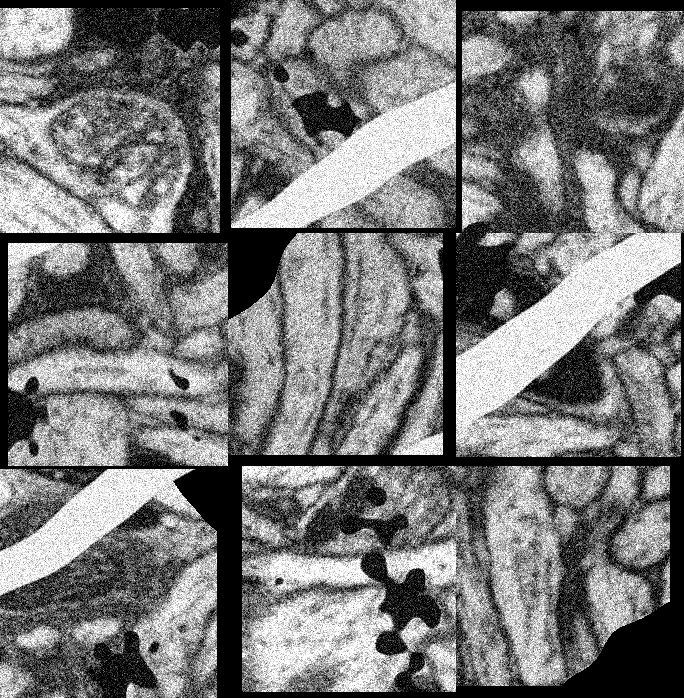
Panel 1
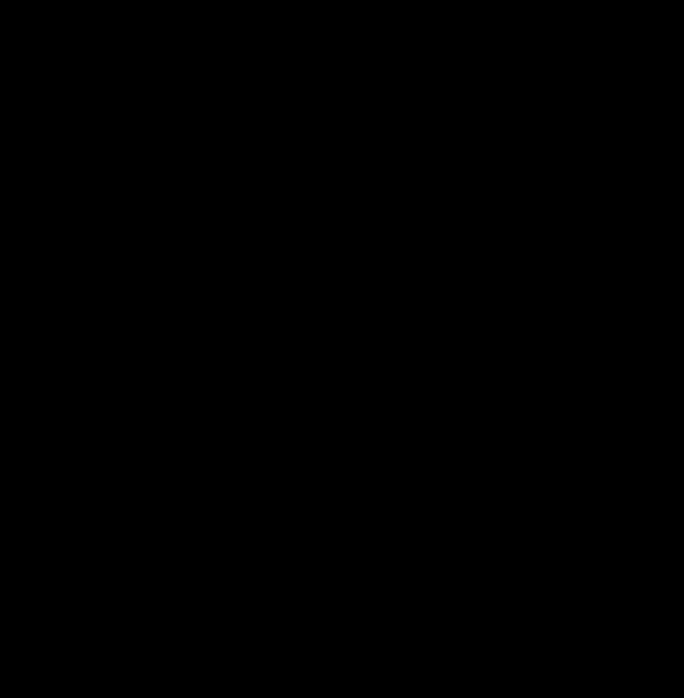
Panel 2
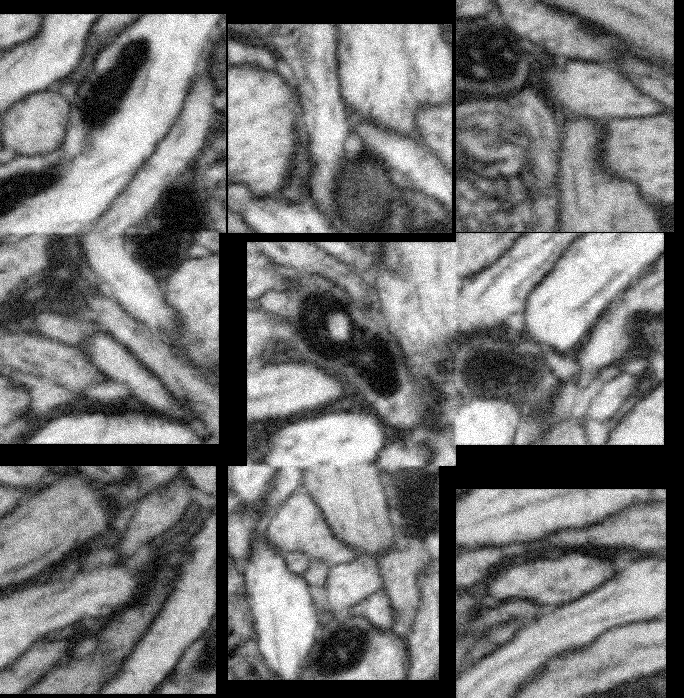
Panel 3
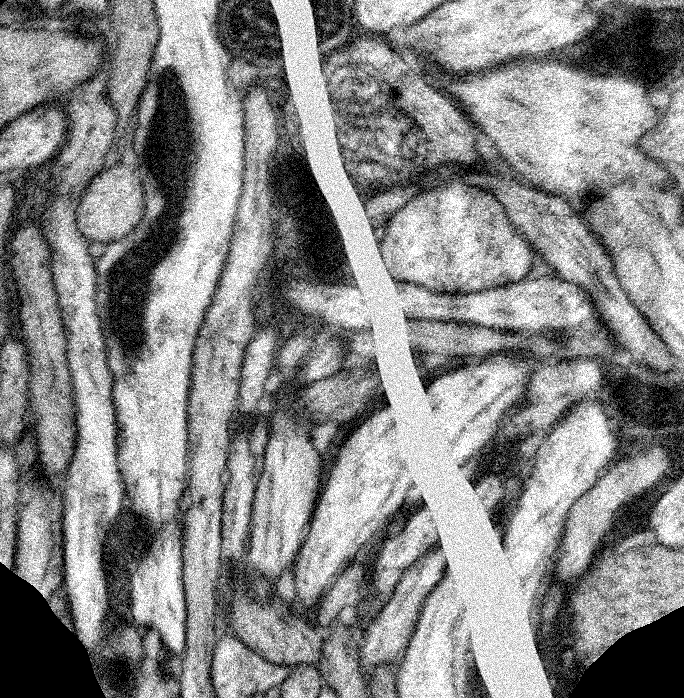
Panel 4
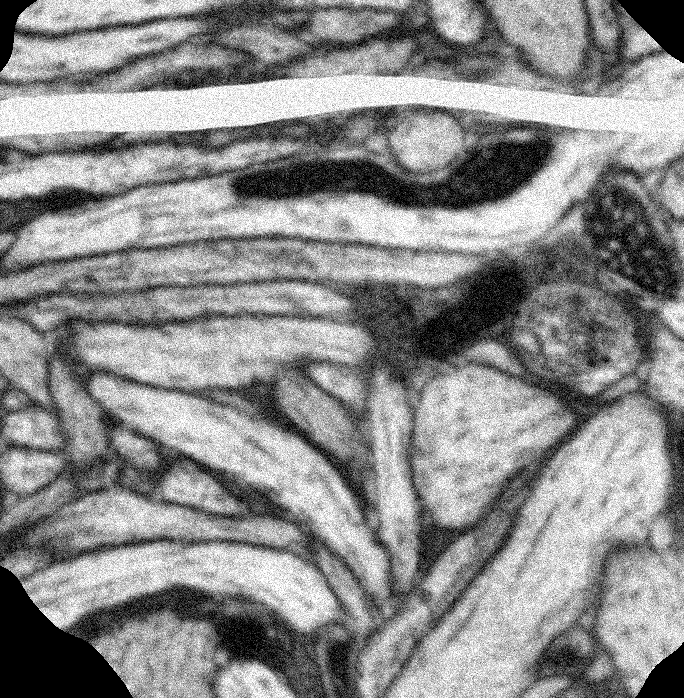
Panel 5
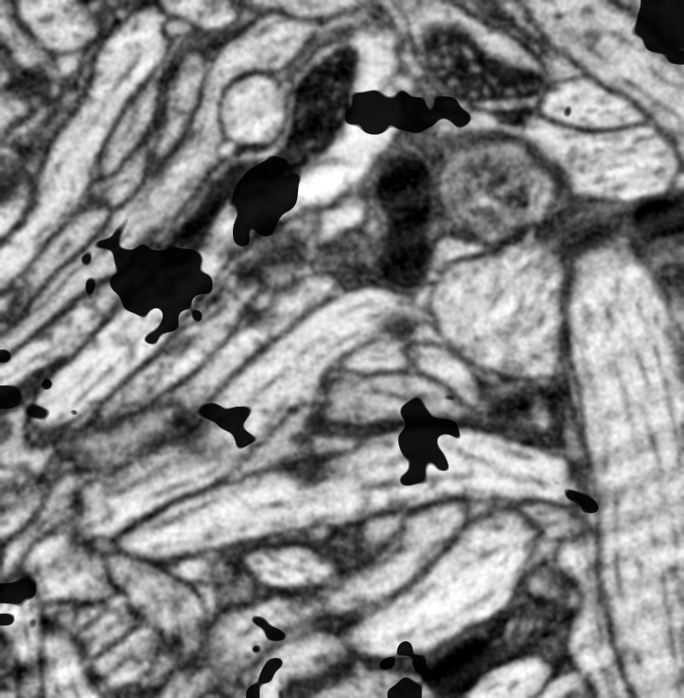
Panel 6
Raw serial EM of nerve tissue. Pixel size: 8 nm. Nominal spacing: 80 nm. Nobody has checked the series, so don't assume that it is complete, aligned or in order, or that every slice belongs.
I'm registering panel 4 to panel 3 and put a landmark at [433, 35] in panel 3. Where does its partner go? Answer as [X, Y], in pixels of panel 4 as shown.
[598, 73]

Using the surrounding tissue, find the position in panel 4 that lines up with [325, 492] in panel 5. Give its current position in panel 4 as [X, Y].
[477, 387]

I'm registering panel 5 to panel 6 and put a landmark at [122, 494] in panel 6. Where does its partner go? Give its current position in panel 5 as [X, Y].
[83, 339]

